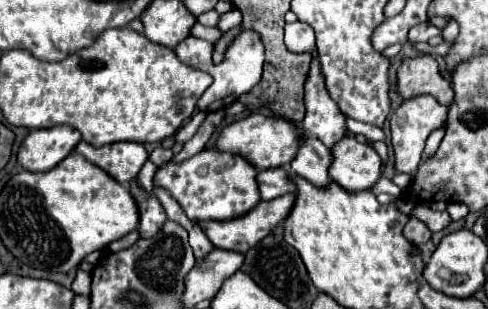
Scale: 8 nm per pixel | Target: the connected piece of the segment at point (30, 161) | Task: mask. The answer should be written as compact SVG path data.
M69 125L33 129L23 139L17 151L17 161L27 171L49 171L59 161L63 161L79 141L81 135Z

